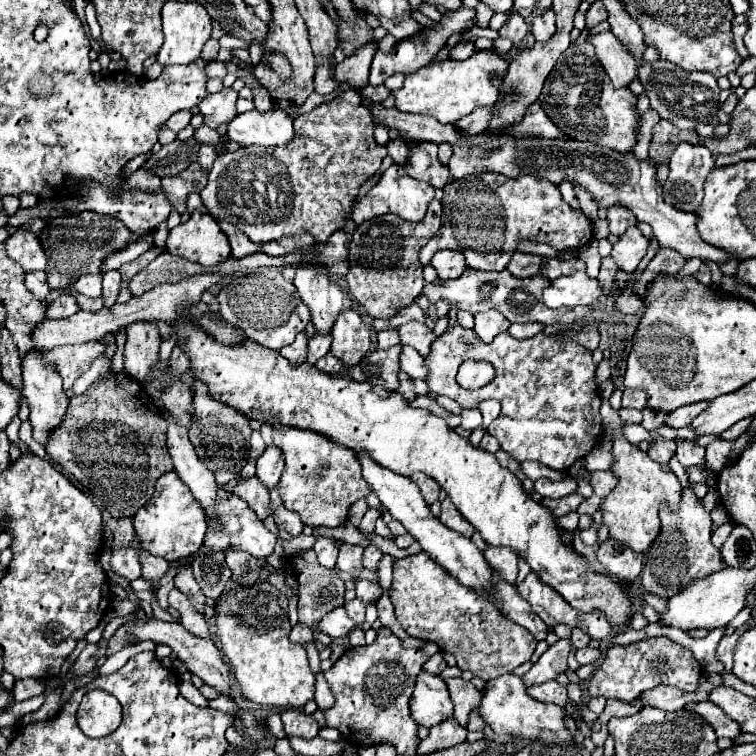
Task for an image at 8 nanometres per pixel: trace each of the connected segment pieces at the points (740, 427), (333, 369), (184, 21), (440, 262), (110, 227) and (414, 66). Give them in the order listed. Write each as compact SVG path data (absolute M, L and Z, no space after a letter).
M747 417L745 421L739 421L739 423L735 423L733 427L729 427L723 435L721 435L721 439L735 439L735 437L739 437L747 427L749 427L749 423L751 423L751 417Z
M327 353L325 357L321 357L321 359L317 361L317 369L335 375L335 373L339 373L339 371L343 369L343 363L341 363L337 357L333 357L333 353Z
M169 1L163 5L161 19L163 19L165 43L157 53L157 63L161 63L165 67L165 65L175 65L175 63L187 65L191 61L197 61L205 41L211 37L211 17L205 13L205 9L199 3Z
M445 249L441 253L435 253L431 265L435 267L439 279L461 277L461 273L467 269L463 253L461 251L453 251L453 249Z
M77 213L77 215L63 215L51 219L45 225L45 231L39 235L43 251L47 255L47 281L53 289L63 289L73 285L73 281L85 273L97 273L101 267L101 259L109 253L123 249L127 243L141 239L139 235L131 233L119 219L99 213Z
M461 5L455 11L447 11L441 15L441 19L437 23L431 23L431 27L423 27L421 33L415 33L415 37L405 37L401 41L395 43L395 47L389 53L377 51L371 63L371 75L369 75L369 83L371 85L381 85L385 79L389 79L391 75L397 73L415 73L417 69L429 65L429 61L435 59L435 55L439 53L441 47L445 47L445 41L451 33L455 31L463 31L463 29L471 29L473 27L473 19L475 19L475 9L469 9L465 5Z

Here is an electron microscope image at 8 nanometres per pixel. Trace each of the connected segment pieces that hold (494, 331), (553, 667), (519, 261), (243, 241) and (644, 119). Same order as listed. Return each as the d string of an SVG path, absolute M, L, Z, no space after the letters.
M489 309L485 313L477 313L475 315L475 333L481 337L481 341L491 343L495 335L499 335L501 331L507 331L511 323L495 309Z
M559 639L523 675L523 683L529 687L529 685L535 685L535 683L551 681L559 673L565 673L567 671L567 657L569 657L569 653L571 653L571 639Z
M515 251L509 265L507 265L507 271L513 273L515 277L533 277L533 275L539 275L539 267L541 267L539 255Z
M219 221L219 225L221 225L223 233L227 235L227 239L231 243L231 255L233 257L245 257L245 255L257 253L261 249L261 243L253 243L245 233L241 233L239 229L235 229L227 221Z
M647 109L645 113L641 113L641 117L637 121L637 145L633 149L633 155L637 159L647 159L647 149L649 149L649 143L651 143L651 131L657 123L659 123L657 111Z

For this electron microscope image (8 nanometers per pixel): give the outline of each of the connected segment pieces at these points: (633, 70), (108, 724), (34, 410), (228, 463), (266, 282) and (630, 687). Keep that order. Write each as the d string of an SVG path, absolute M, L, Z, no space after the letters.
M611 31L591 35L589 41L595 45L595 53L611 77L615 89L629 87L629 83L637 79L639 59L627 49L627 45L621 45L621 41Z
M107 691L85 693L77 711L77 723L85 735L105 737L113 733L121 723L121 705Z
M29 351L25 357L23 357L23 397L25 401L29 403L29 409L31 409L31 415L29 415L29 421L33 425L33 437L35 441L39 441L41 445L45 445L45 437L49 435L49 429L55 429L65 411L67 411L67 405L69 405L69 397L65 395L63 387L61 387L61 375L57 373L55 367L51 365L45 365L43 363L43 353L41 351Z
M197 377L191 379L191 395L193 395L193 419L189 427L189 439L201 461L207 465L207 469L215 473L217 483L227 485L241 473L241 469L247 463L249 437L253 429L249 427L249 419L241 411L213 399L209 395L209 387Z
M265 267L255 275L241 275L233 279L219 291L217 299L221 317L239 325L251 341L275 351L293 343L295 335L301 333L311 319L307 305L295 291L295 285L285 281L277 267Z
M651 637L637 643L615 645L607 649L601 667L597 667L595 675L589 681L589 693L593 697L603 695L607 699L613 697L627 703L637 699L645 689L653 689L659 685L671 685L679 687L681 691L693 693L699 689L701 675L703 669L687 647L671 641L669 637Z

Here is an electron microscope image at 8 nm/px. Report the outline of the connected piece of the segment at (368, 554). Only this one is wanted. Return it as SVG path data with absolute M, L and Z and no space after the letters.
M367 545L363 553L363 567L369 571L377 571L379 559L381 559L381 551L375 545Z

